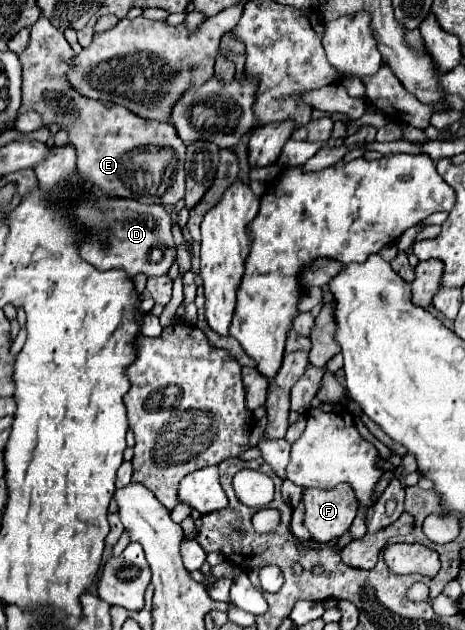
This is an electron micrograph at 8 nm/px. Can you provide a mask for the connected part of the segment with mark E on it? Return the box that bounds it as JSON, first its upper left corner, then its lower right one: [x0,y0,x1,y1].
[19,16,185,204]

